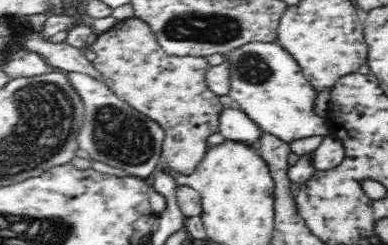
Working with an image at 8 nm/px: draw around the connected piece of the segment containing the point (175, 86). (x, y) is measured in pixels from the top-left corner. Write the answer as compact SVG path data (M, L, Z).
M138 18L117 21L112 29L105 31L98 39L87 46L96 54L92 62L102 77L102 83L108 86L120 100L146 117L154 120L164 130L162 144L162 162L172 172L182 175L194 173L206 151L208 137L219 132L219 120L225 109L219 96L212 92L206 84L206 74L211 66L204 57L178 57L167 55L159 45L150 24Z

